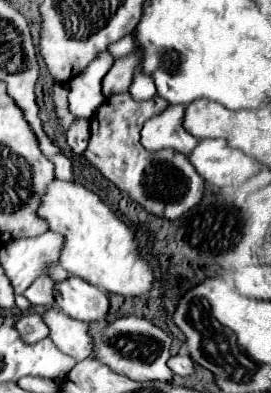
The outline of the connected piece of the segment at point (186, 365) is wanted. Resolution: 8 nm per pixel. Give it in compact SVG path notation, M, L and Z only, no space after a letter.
M181 351L181 353L175 355L175 357L171 357L171 359L169 359L169 367L171 367L173 373L177 373L177 375L181 375L181 377L191 375L191 373L195 371L195 363L193 363L193 359L191 359L185 351Z

